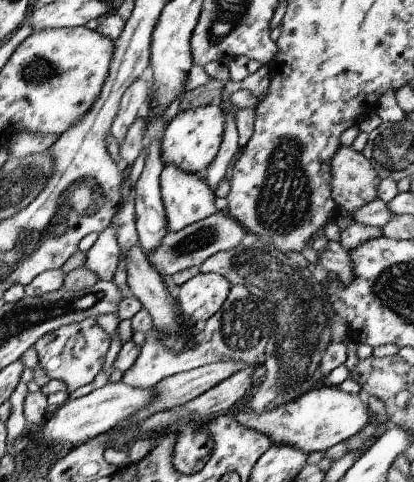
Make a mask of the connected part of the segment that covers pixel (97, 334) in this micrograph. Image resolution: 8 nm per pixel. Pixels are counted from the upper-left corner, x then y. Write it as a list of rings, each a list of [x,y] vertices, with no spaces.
[[[93,318],[70,323],[49,331],[40,337],[33,347],[37,351],[38,363],[50,379],[61,380],[67,393],[91,383],[105,363],[105,355],[111,341],[111,335],[97,325]]]

